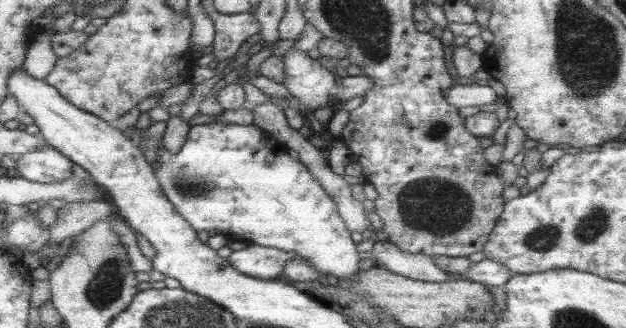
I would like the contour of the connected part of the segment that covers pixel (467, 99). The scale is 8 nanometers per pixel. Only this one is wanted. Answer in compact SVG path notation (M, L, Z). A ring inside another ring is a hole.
M471 83L468 85L454 84L444 93L444 100L457 109L463 106L483 106L493 103L497 96L492 88L485 83Z

